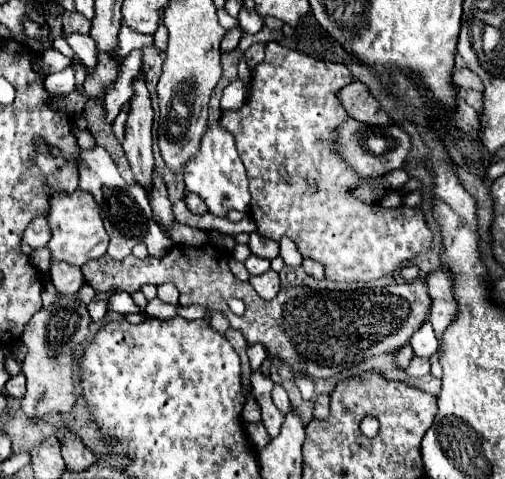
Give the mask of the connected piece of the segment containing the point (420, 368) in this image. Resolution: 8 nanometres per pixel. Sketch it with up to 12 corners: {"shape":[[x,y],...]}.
{"shape":[[415,356],[405,369],[410,378],[420,378],[431,369],[430,358]]}

